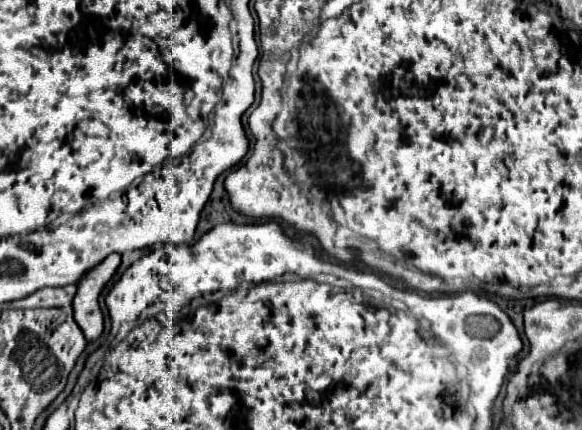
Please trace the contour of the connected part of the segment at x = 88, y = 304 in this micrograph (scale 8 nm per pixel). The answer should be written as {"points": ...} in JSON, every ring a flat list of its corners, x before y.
{"points":[[112,253,108,255,108,259,104,259,104,263,100,263,100,267,92,267,92,271,88,271,88,275,84,275,84,279,80,279,80,283,76,285,78,289,72,301,74,319,78,327,84,331,88,341,100,337,104,329,102,311,98,307,98,295,104,289,104,285,112,279,118,265,120,265,120,255]]}

